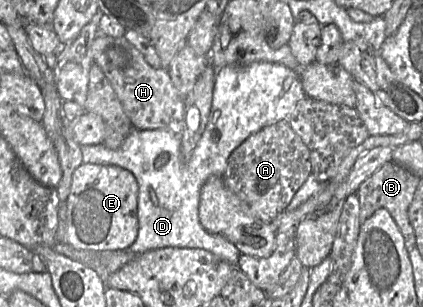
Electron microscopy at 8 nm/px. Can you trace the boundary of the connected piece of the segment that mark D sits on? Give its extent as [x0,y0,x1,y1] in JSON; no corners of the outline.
[81,62,306,266]

